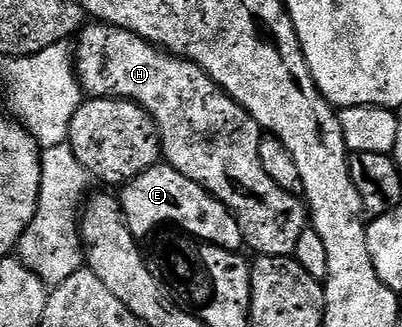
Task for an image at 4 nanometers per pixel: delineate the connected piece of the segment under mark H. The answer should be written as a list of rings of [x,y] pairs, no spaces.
[[[91,21],[78,32],[78,39],[79,44],[76,42],[73,47],[73,66],[80,88],[91,97],[130,99],[132,103],[139,104],[155,122],[162,158],[172,169],[202,185],[234,213],[248,248],[252,247],[259,255],[294,256],[297,237],[308,230],[309,211],[299,195],[285,193],[277,181],[265,173],[259,156],[261,128],[258,121],[195,64],[170,53],[161,53],[155,44],[134,35],[132,31]]]

